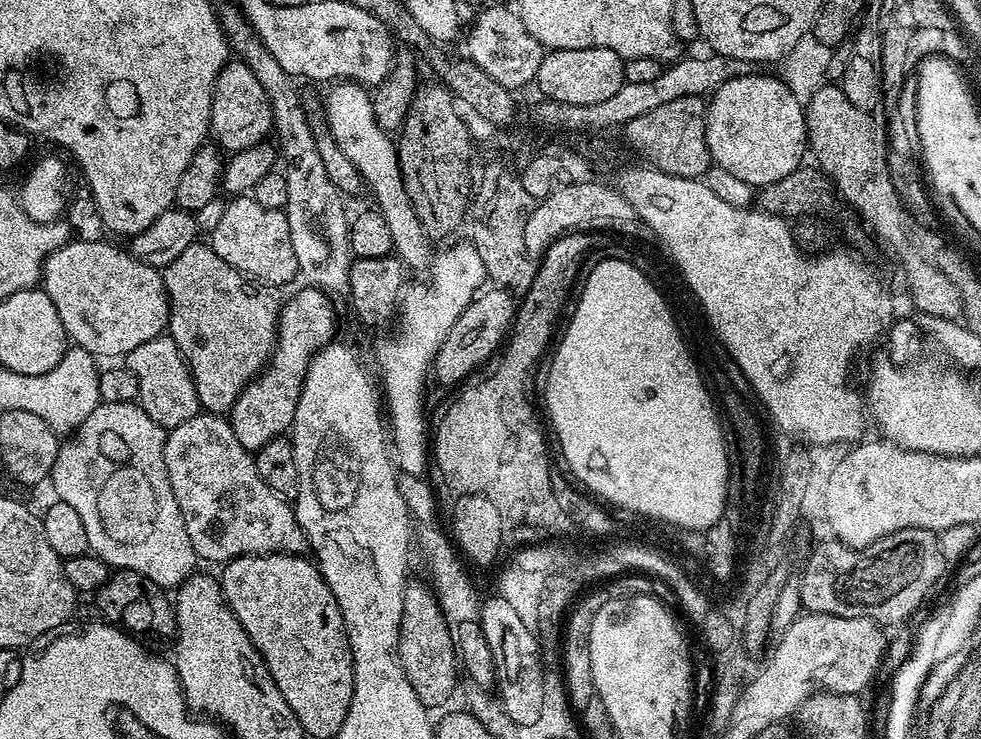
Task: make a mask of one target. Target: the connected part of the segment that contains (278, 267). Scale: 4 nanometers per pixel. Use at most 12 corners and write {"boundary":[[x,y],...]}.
{"boundary":[[248,194],[210,234],[222,262],[262,284],[300,271],[284,211]]}

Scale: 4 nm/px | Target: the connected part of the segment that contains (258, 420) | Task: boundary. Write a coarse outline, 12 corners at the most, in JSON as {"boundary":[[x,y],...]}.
{"boundary":[[333,297],[283,301],[276,346],[226,419],[250,453],[291,429]]}

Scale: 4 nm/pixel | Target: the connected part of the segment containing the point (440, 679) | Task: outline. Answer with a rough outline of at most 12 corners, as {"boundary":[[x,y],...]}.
{"boundary":[[432,588],[404,590],[396,654],[436,710],[456,688],[458,648]]}

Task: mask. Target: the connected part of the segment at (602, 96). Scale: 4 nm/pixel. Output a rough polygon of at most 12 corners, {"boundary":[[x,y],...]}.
{"boundary":[[605,48],[549,51],[534,81],[557,104],[606,102],[626,83]]}

